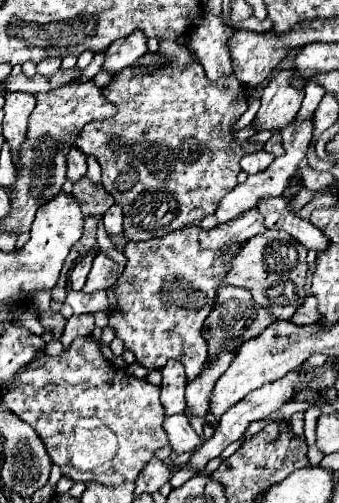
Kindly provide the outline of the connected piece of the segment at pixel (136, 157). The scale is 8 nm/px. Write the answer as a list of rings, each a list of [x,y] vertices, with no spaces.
[[[162,39],[156,53],[168,59],[168,65],[156,69],[130,67],[114,75],[102,93],[118,107],[116,115],[88,123],[76,137],[76,147],[94,155],[102,165],[102,185],[124,211],[124,237],[128,241],[168,235],[188,225],[200,225],[204,217],[214,215],[220,199],[236,187],[240,159],[246,155],[244,143],[232,141],[232,123],[248,109],[246,89],[236,75],[209,81],[203,67],[192,59],[191,50],[176,41]]]

